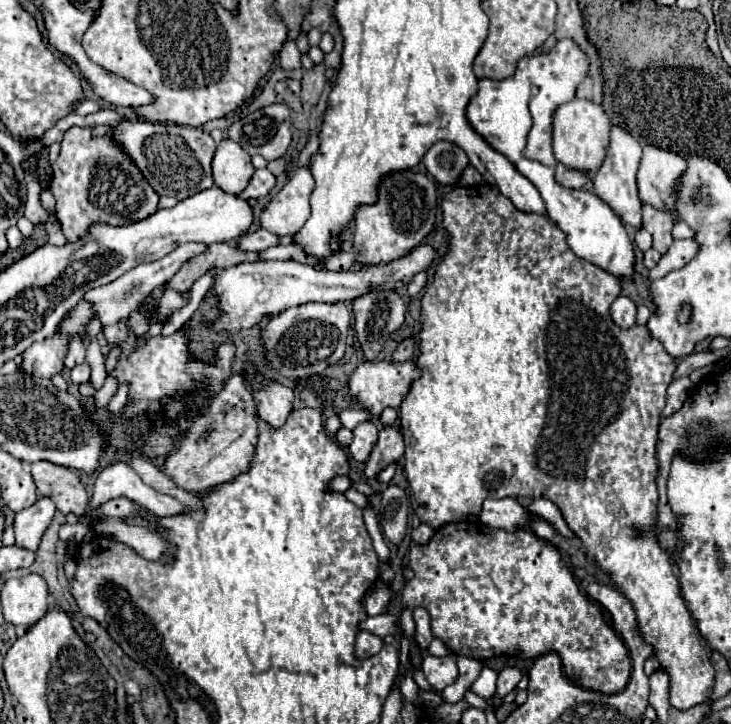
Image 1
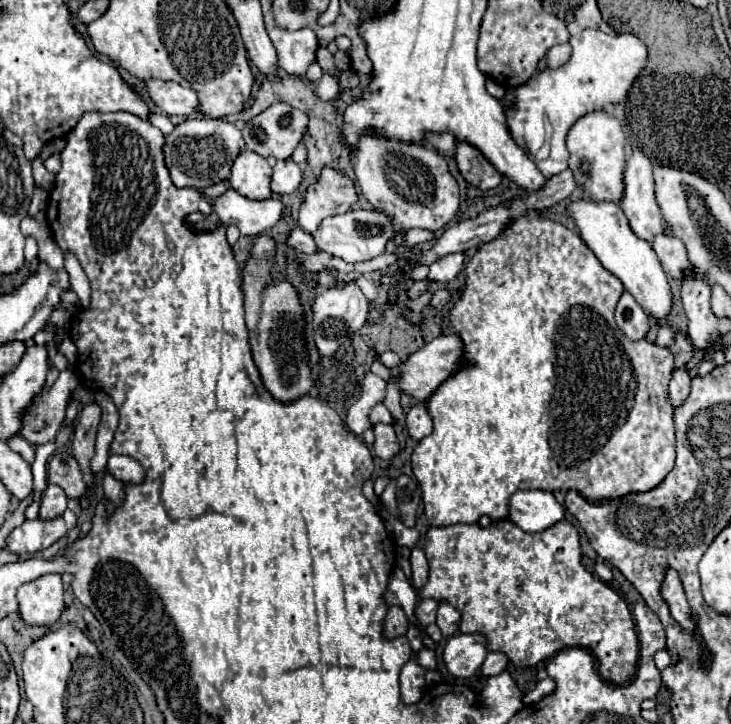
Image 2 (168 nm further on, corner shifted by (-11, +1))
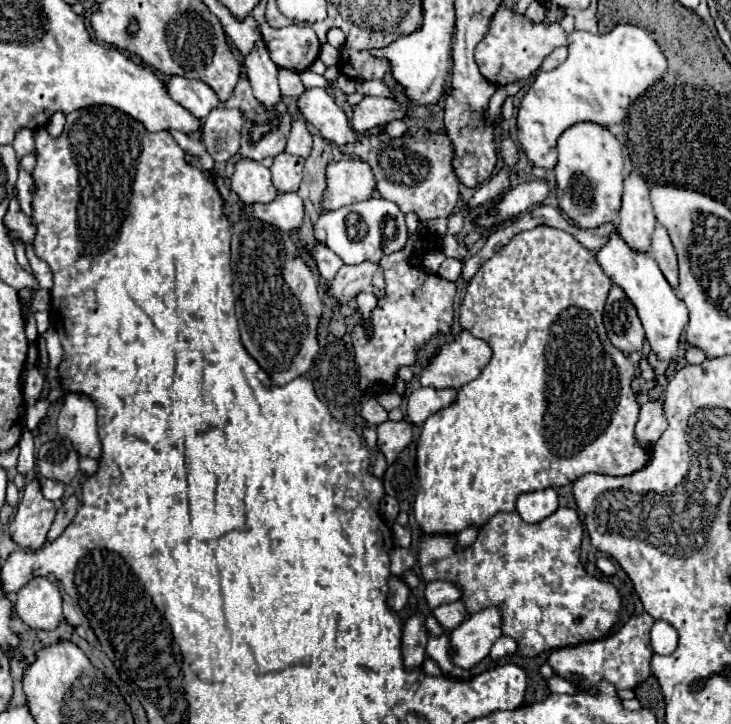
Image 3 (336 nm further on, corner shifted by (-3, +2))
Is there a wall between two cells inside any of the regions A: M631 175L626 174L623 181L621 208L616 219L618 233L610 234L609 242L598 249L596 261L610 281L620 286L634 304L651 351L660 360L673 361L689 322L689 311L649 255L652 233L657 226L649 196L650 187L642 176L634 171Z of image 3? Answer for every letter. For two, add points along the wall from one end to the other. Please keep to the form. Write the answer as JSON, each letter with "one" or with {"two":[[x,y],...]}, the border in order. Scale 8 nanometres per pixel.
{"A":{"two":[[618,232],[618,235],[629,247],[636,251],[648,253]]}}

